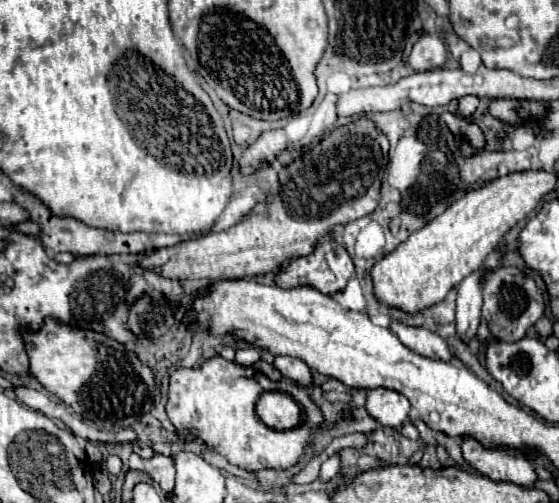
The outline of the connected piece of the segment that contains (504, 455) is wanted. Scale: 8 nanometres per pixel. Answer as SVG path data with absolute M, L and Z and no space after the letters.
M464 438L462 444L464 460L476 468L480 474L488 476L494 482L512 482L518 486L532 486L536 482L534 466L516 450L498 448L488 450L474 438Z

